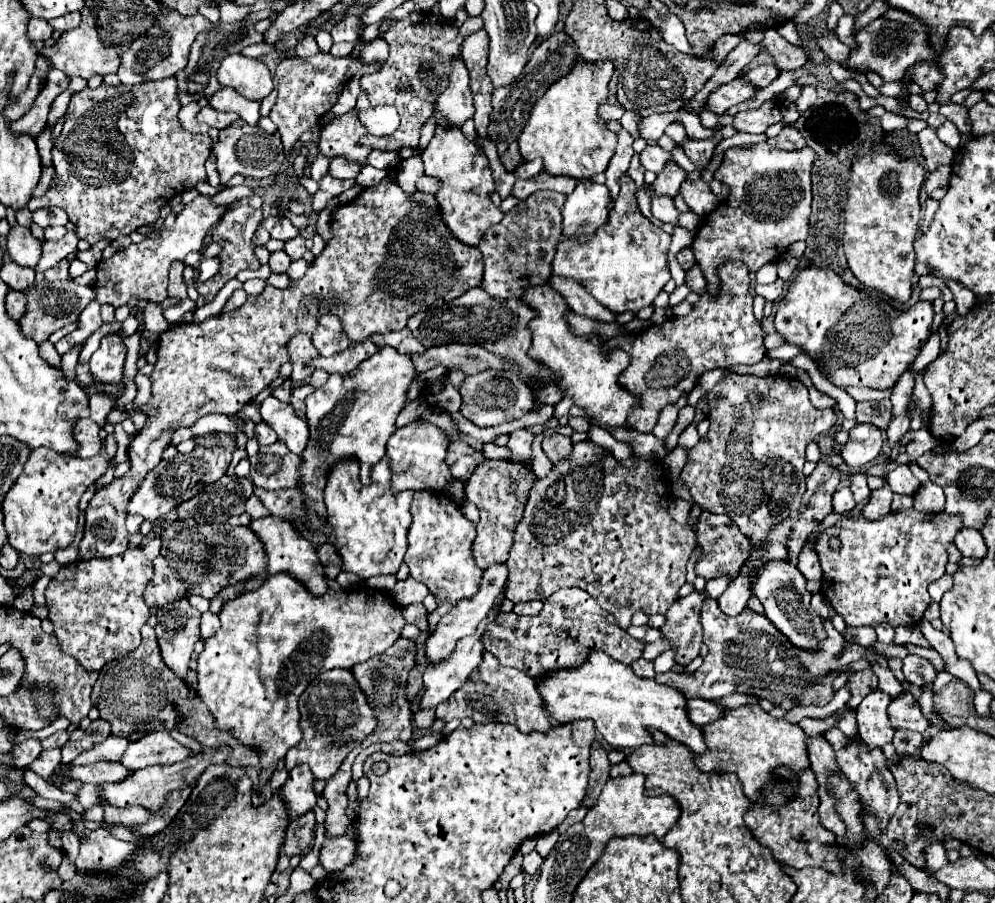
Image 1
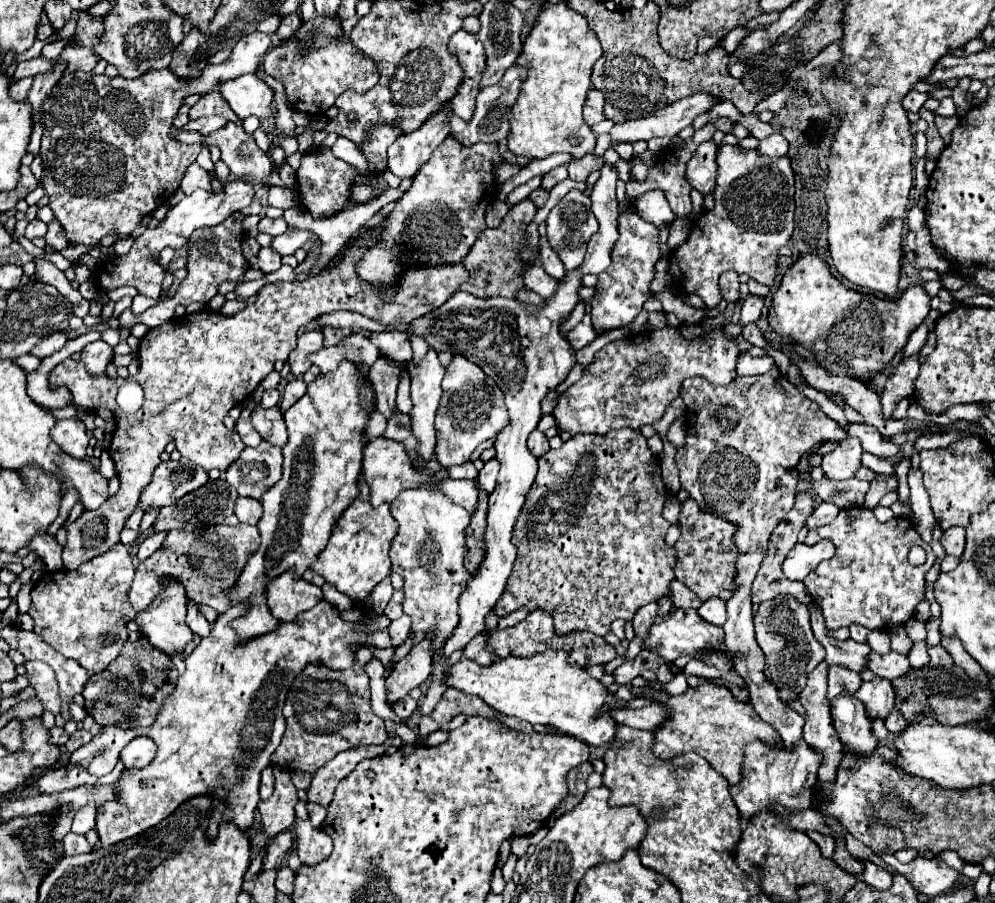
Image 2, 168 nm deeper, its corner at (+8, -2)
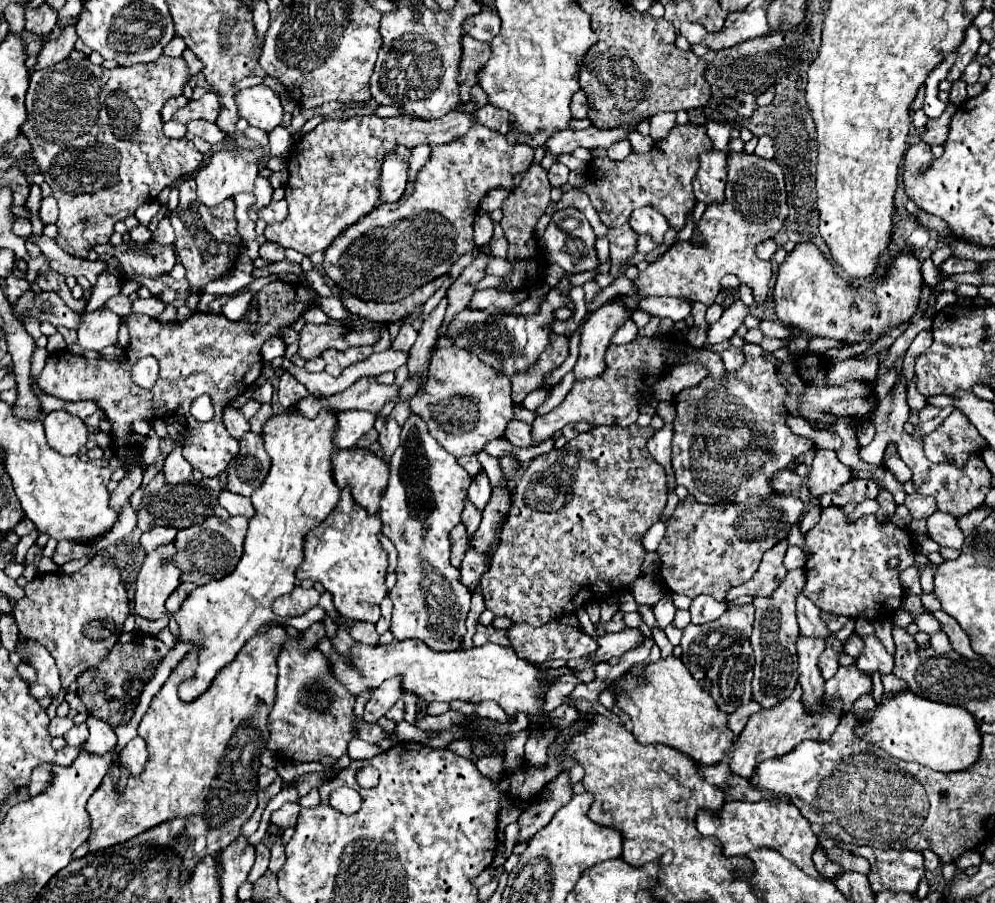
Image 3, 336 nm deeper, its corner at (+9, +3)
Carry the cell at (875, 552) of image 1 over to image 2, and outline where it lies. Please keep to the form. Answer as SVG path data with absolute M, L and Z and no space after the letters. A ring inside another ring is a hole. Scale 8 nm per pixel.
M842 509L832 523L810 529L804 543L814 545L822 539L832 541L836 553L810 571L804 585L816 605L820 605L828 629L848 627L850 623L860 623L866 629L892 629L914 617L916 605L924 599L924 575L936 561L936 555L904 517L878 523L870 509ZM912 545L920 545L926 551L926 563L920 567L912 567L906 561Z

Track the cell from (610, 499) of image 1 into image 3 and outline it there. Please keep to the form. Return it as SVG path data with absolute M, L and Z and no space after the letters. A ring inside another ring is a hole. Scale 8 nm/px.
M631 424L627 428L621 428L621 426L595 426L589 432L583 432L577 438L569 440L563 448L553 448L551 452L541 454L535 460L531 460L529 468L523 472L521 480L515 486L513 506L511 506L509 518L507 518L507 524L503 526L503 536L501 536L503 540L501 540L499 548L495 550L489 572L481 580L485 606L495 616L507 616L513 622L527 622L531 626L543 626L543 624L551 622L551 618L577 616L577 610L583 608L587 602L591 602L595 598L615 594L615 592L623 592L623 590L631 588L631 584L641 576L641 564L645 560L643 536L655 522L659 522L659 518L661 518L661 514L665 510L665 504L667 504L667 474L665 474L663 466L659 462L655 462L655 458L647 450L647 440L651 436L653 436L653 432L649 428L641 428L637 424Z

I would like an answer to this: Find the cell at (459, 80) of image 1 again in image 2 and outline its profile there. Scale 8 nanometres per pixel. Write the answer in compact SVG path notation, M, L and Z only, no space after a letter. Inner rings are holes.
M444 107L444 111L438 111L436 115L432 115L432 119L428 119L418 131L402 135L388 147L388 169L394 175L414 177L420 171L420 167L430 159L432 151L448 137L448 123L444 123L444 119L448 119L448 113L450 113L450 107Z

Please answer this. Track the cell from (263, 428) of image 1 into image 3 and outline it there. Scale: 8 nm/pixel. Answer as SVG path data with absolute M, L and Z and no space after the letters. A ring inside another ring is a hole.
M227 406L225 412L223 412L223 424L225 424L225 428L229 430L229 434L231 434L233 438L237 438L237 440L243 438L243 434L249 432L249 422L247 422L245 416L241 414L241 410L231 408L231 406Z

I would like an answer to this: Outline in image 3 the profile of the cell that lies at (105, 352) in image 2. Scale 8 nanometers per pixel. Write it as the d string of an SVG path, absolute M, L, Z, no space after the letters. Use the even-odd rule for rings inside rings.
M97 308L91 314L81 314L83 324L77 328L79 346L85 350L103 350L117 342L121 318L105 308Z

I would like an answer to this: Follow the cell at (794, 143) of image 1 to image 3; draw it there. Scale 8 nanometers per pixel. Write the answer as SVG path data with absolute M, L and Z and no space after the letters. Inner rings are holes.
M761 136L755 148L755 154L759 154L761 158L773 158L773 140L767 136Z

